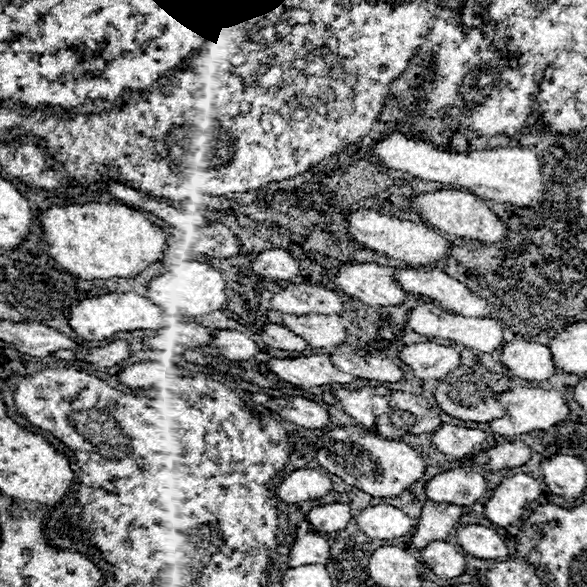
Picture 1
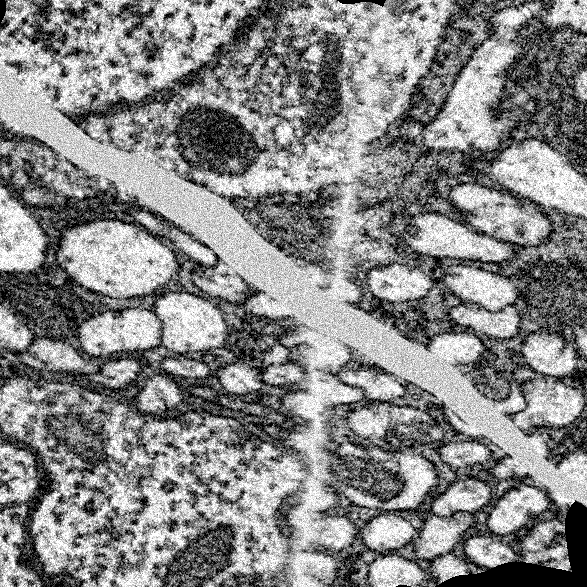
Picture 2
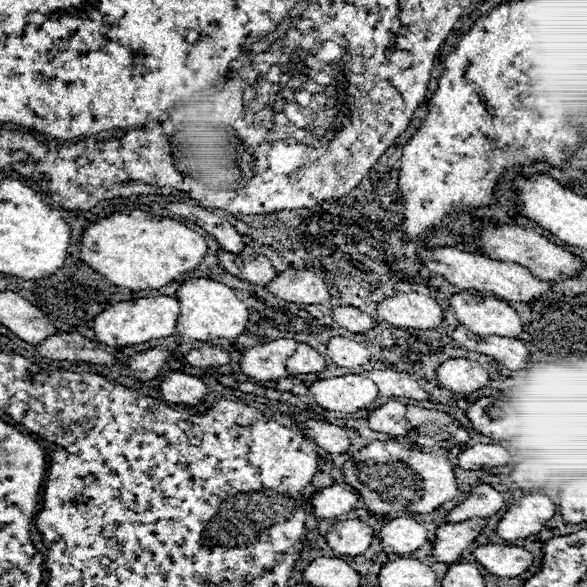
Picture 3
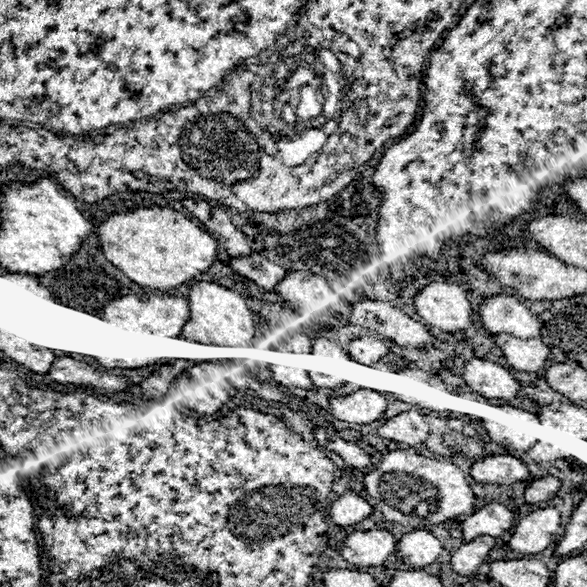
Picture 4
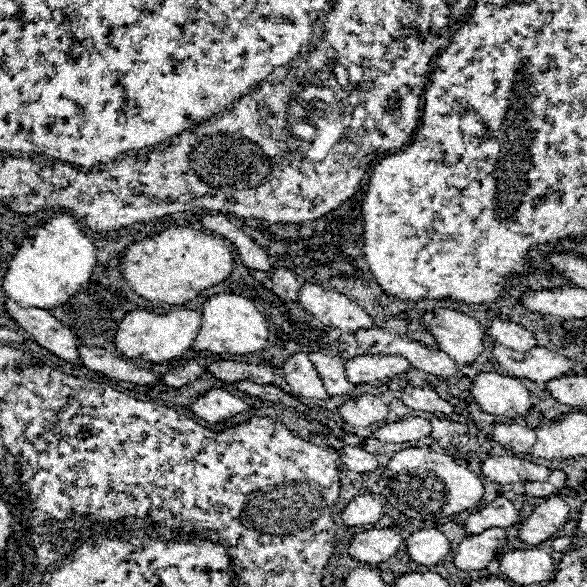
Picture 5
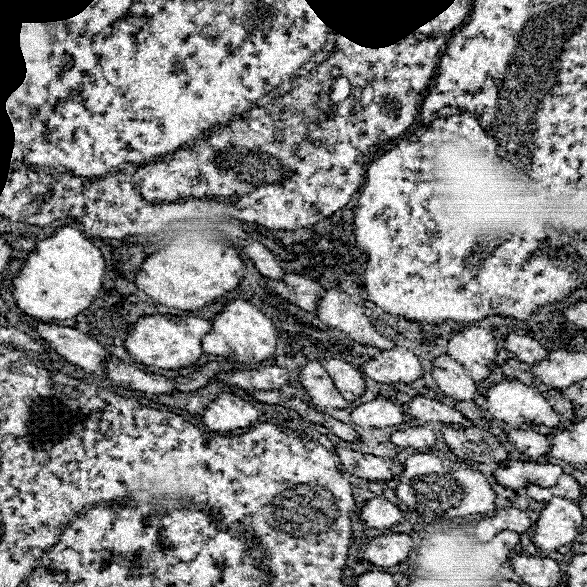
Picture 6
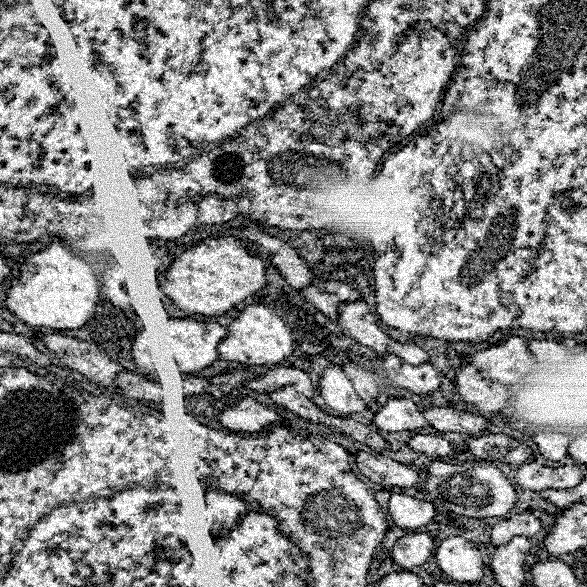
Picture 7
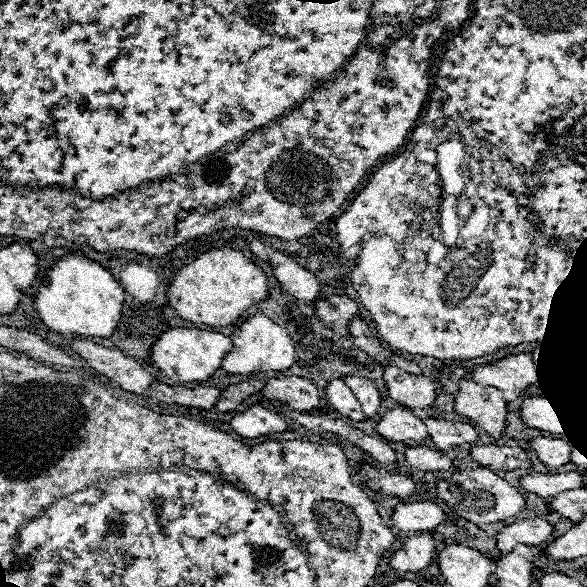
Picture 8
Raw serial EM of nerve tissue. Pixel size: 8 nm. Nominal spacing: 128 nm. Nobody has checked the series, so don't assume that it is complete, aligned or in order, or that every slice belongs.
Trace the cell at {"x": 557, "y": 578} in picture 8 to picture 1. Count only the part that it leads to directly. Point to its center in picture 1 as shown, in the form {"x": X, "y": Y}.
{"x": 484, "y": 543}

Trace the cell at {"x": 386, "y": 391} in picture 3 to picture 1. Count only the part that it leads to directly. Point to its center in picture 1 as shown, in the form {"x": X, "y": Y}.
{"x": 379, "y": 368}

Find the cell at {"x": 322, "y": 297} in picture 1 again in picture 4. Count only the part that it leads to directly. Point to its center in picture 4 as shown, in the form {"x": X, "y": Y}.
{"x": 387, "y": 321}

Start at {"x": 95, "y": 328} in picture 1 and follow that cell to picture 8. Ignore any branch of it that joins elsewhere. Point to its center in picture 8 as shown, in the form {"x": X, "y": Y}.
{"x": 186, "y": 355}

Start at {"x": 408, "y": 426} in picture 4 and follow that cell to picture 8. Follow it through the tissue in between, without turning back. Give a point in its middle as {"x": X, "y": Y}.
{"x": 428, "y": 460}

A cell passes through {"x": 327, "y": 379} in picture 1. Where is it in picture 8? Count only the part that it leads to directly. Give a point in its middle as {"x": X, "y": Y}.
{"x": 399, "y": 426}

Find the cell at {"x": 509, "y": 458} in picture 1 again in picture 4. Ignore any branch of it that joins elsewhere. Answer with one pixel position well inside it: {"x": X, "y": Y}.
{"x": 540, "y": 491}

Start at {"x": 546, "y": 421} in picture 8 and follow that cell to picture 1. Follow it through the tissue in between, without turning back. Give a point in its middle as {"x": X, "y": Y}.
{"x": 432, "y": 361}

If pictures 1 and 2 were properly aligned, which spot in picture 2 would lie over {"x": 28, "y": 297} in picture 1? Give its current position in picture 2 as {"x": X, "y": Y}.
{"x": 24, "y": 304}

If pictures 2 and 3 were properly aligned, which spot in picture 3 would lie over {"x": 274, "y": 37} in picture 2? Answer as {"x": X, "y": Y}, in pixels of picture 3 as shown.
{"x": 267, "y": 41}

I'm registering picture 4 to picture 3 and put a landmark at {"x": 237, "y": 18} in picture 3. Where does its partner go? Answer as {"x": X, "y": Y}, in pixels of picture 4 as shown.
{"x": 236, "y": 2}

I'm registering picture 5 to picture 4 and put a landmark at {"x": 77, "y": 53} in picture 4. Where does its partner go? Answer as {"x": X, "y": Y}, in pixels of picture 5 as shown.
{"x": 78, "y": 69}

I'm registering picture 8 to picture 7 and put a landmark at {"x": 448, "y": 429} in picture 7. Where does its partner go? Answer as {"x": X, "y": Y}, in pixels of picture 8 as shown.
{"x": 439, "y": 432}

